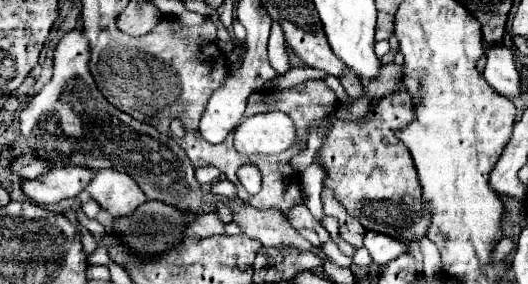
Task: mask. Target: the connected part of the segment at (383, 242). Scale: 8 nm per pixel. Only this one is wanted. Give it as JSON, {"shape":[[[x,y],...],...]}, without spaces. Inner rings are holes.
{"shape":[[[370,230],[364,236],[364,248],[370,252],[370,256],[376,264],[384,266],[390,260],[398,258],[400,254],[408,252],[408,242],[402,242],[402,240],[390,238],[388,234],[380,234],[380,232]]]}

